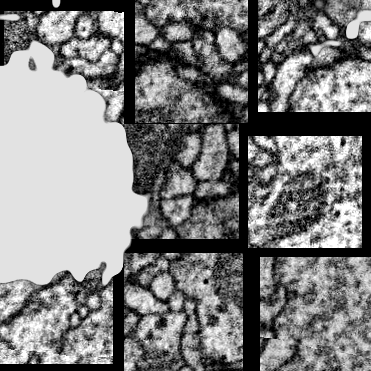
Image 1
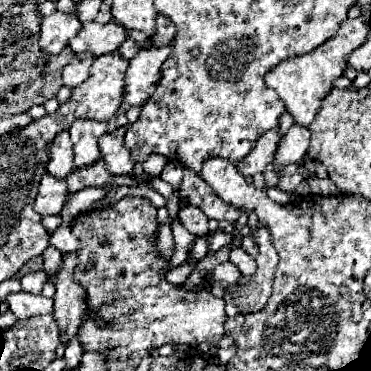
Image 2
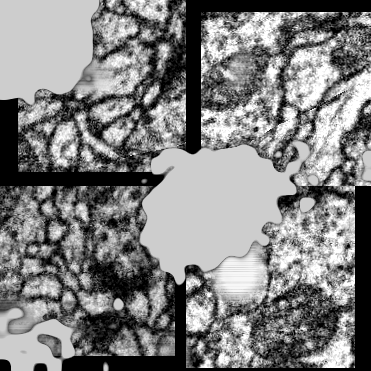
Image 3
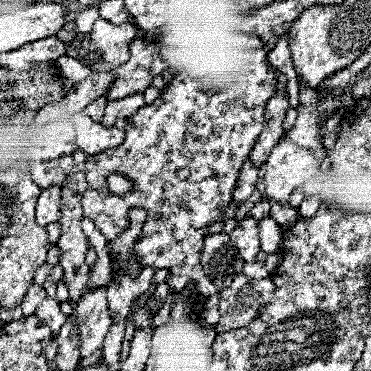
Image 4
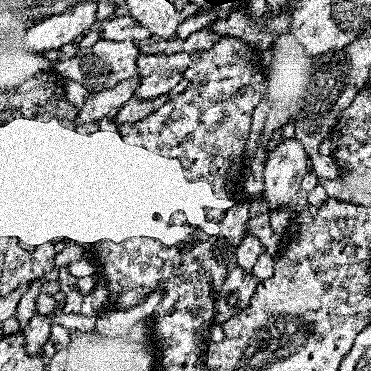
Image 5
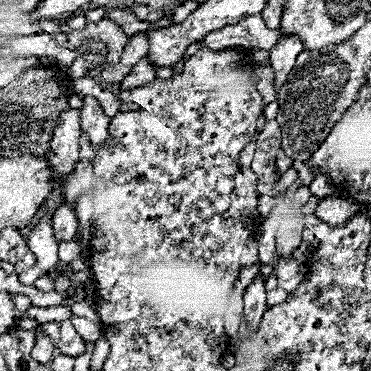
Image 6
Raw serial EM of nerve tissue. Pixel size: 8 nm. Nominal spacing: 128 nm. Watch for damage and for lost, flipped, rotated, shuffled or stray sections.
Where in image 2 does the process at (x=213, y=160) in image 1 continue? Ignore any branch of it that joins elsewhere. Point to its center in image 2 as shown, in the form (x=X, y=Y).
(x=85, y=135)

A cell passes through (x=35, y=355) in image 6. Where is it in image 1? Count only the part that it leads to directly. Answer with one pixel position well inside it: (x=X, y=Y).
(x=163, y=286)

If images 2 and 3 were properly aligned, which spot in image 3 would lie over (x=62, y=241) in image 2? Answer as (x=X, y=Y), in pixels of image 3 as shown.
(x=61, y=221)

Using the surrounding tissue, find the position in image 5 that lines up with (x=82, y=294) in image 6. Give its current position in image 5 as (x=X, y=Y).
(x=73, y=298)

